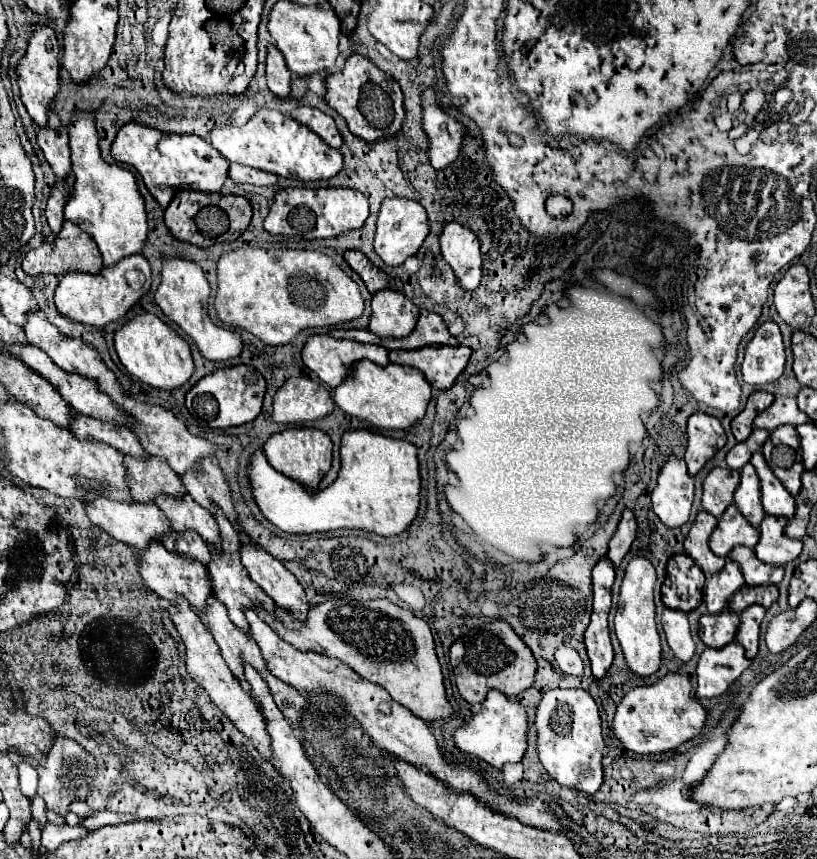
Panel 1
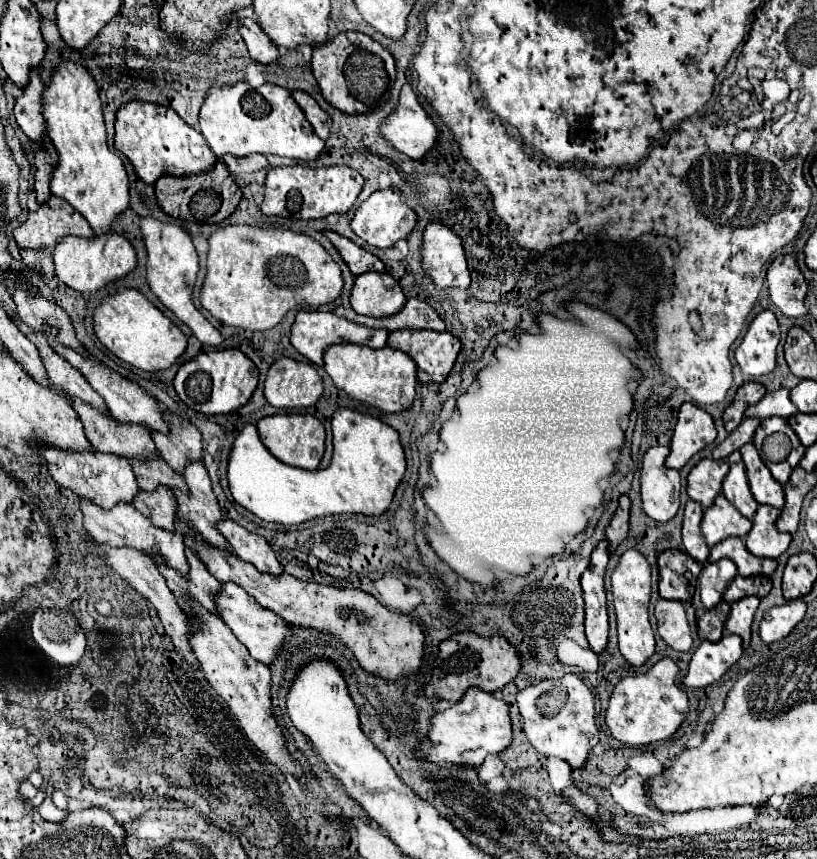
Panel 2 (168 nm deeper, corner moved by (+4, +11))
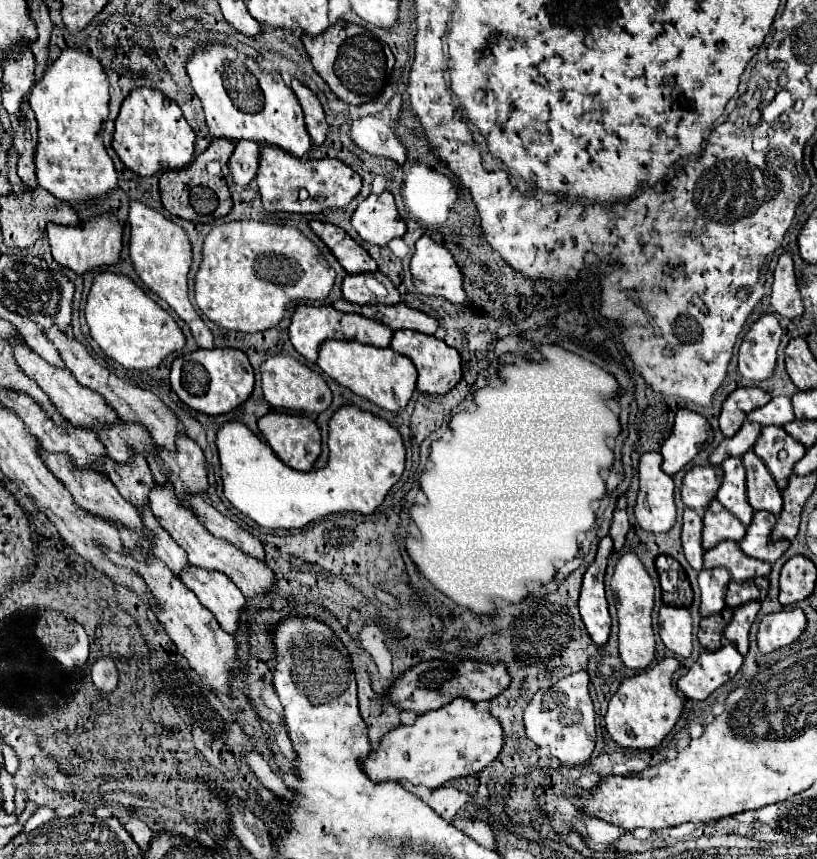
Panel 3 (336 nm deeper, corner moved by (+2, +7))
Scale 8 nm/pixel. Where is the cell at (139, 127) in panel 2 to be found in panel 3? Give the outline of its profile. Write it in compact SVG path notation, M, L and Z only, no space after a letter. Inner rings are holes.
M135 89L123 101L115 121L113 149L119 159L137 175L153 175L167 169L183 169L193 161L195 133L185 121L179 105L165 97L159 89Z

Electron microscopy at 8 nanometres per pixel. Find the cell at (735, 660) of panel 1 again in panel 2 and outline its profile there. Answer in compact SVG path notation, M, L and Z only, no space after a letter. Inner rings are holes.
M725 633L721 641L703 641L691 657L689 671L683 679L685 687L707 687L719 681L725 671L741 657L741 637Z

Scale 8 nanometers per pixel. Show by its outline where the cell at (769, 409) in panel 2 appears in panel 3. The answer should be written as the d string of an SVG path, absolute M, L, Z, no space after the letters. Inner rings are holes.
M773 397L767 405L747 413L747 421L757 421L759 425L785 425L793 421L793 407L789 397Z

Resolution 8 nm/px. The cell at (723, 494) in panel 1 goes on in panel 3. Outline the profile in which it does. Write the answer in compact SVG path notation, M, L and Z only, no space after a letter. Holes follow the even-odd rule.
M713 465L689 469L681 485L683 503L693 511L705 511L721 485L721 477L721 469Z

